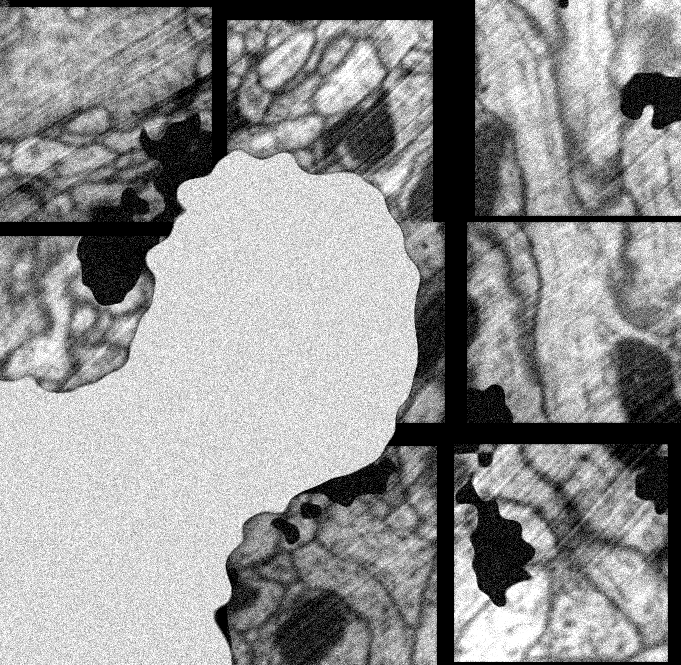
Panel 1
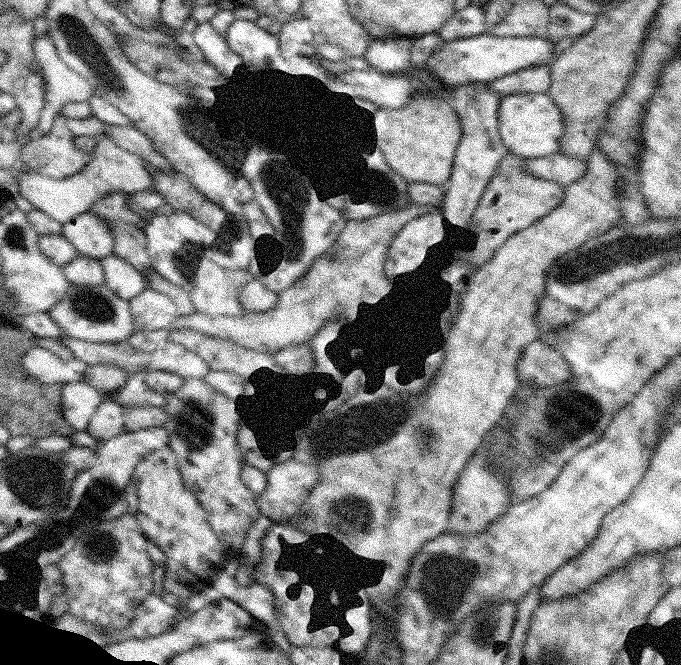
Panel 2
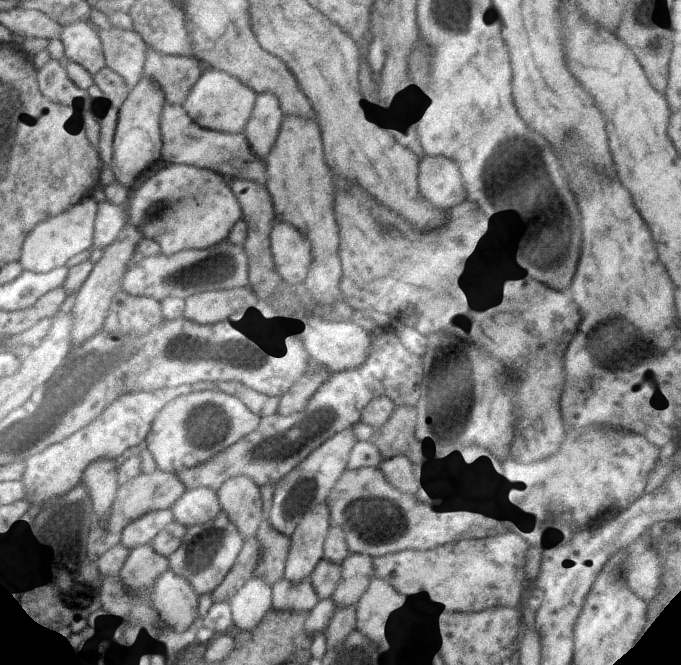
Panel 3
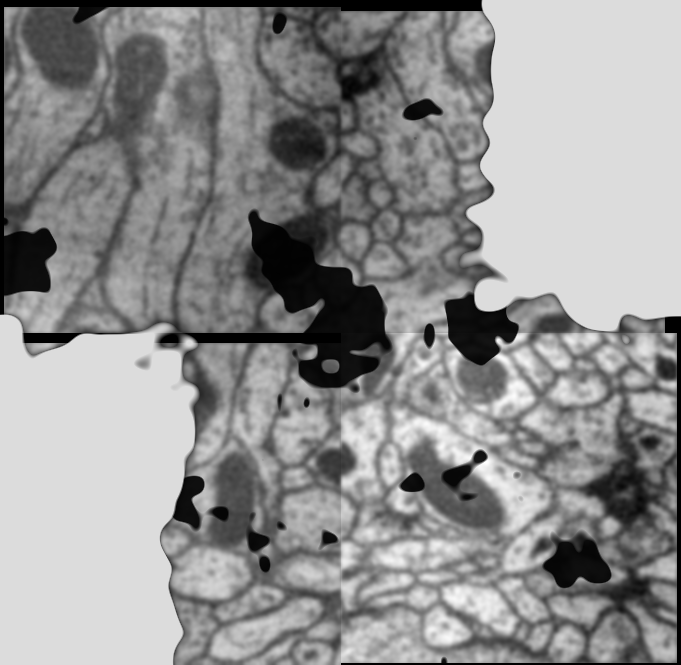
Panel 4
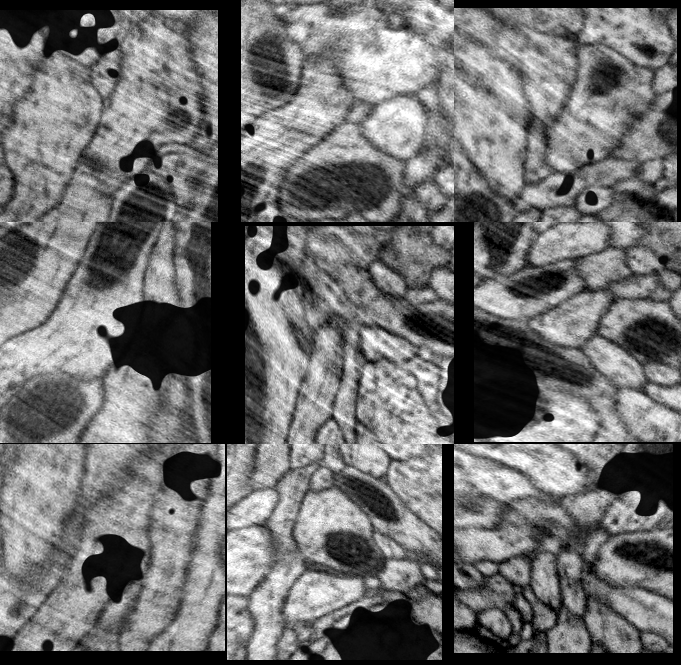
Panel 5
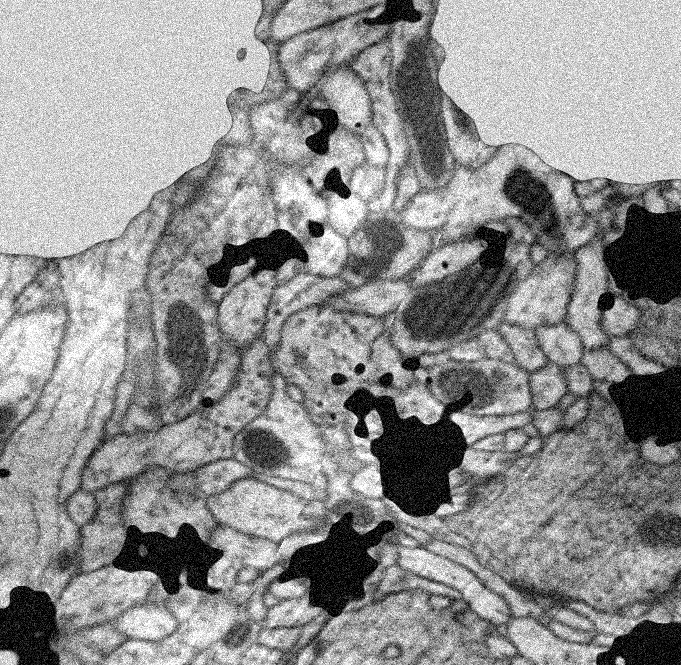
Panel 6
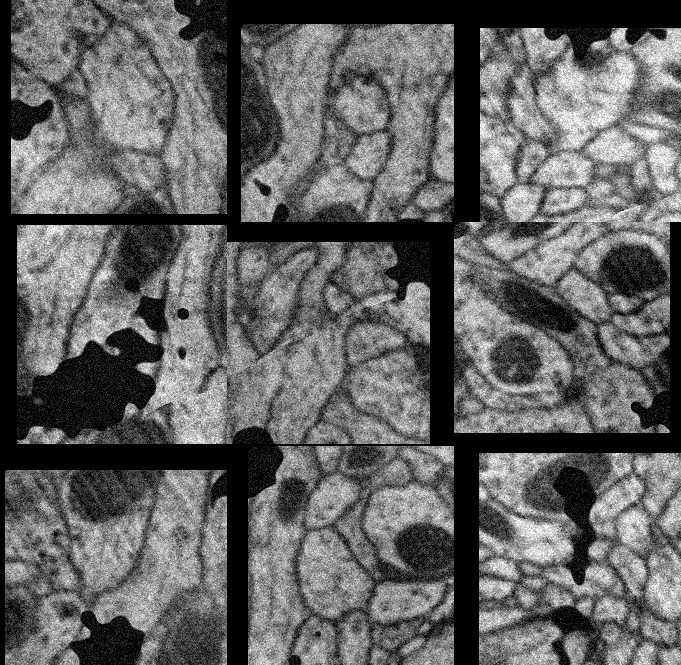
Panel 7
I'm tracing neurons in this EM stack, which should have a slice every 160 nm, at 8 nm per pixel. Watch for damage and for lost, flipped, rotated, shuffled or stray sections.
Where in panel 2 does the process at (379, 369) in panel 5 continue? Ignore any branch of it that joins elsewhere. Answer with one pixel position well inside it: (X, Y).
(226, 155)

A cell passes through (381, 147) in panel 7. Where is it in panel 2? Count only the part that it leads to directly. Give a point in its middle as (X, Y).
(287, 484)

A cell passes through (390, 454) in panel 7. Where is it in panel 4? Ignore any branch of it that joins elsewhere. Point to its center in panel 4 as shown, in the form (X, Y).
(305, 423)

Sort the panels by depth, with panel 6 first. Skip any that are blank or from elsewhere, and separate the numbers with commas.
6, 1, 4, 2, 3, 5, 7

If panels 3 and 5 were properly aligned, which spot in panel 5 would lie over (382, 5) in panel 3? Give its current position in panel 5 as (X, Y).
(29, 472)

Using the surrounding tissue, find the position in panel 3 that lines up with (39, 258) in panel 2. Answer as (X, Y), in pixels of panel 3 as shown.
(152, 573)

